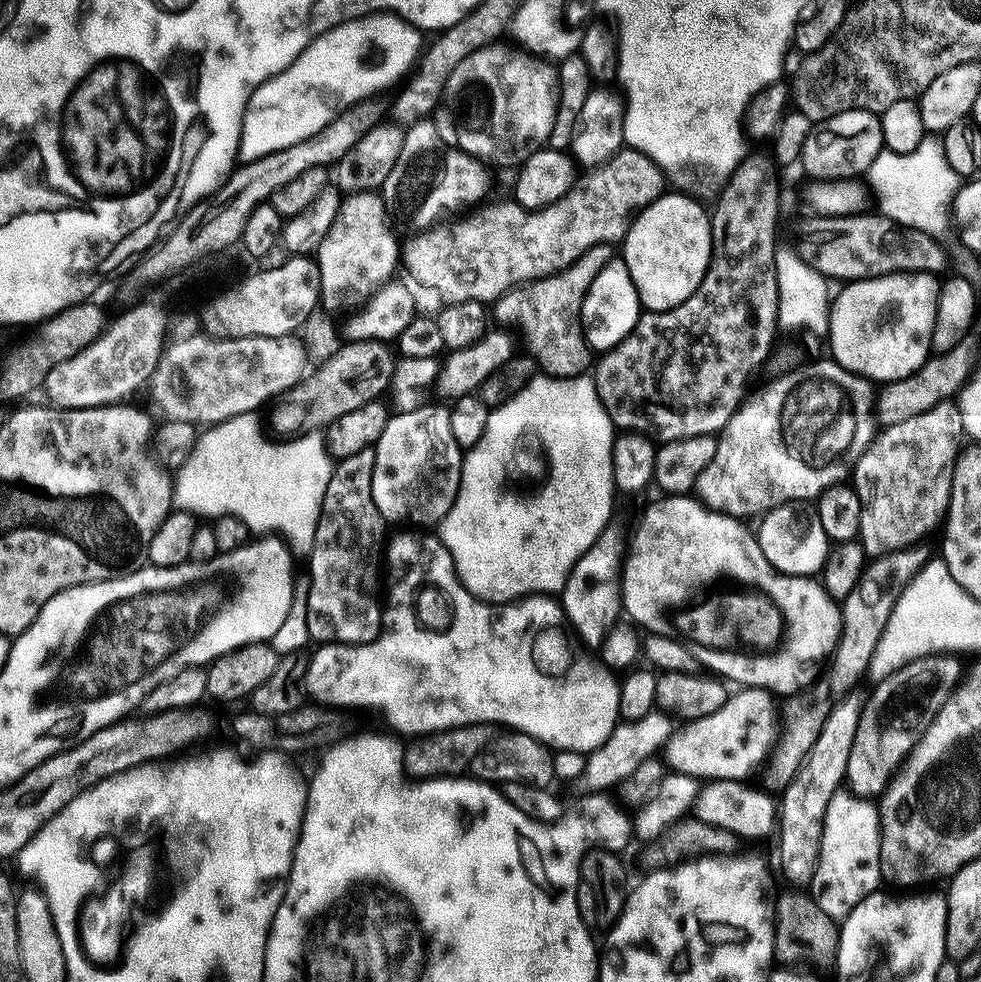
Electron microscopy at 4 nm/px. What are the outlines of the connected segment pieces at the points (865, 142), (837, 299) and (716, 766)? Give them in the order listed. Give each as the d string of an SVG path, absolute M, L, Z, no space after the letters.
M846 110L842 114L834 114L834 118L826 118L819 121L813 127L810 138L806 138L806 146L802 146L799 167L804 167L809 177L817 180L850 180L860 178L867 173L868 167L878 158L878 154L884 148L884 135L877 113L866 110Z
M891 272L845 283L837 296L835 293L828 313L826 339L832 347L831 359L869 382L901 380L917 372L930 359L932 352L932 331L940 286L941 281L931 272Z
M741 687L706 718L681 723L662 745L662 760L673 773L697 781L749 779L748 774L767 759L778 735L778 704L764 688Z

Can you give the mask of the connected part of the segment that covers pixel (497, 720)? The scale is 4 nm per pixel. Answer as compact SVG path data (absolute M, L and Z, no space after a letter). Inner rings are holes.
M410 530L414 532L400 532L396 537L389 539L386 544L386 572L393 576L396 581L392 584L392 589L387 589L386 592L386 607L382 612L382 627L380 630L380 636L374 638L374 642L369 644L321 644L313 651L309 661L309 674L306 678L308 685L309 695L312 696L317 705L320 706L335 706L337 709L345 710L344 708L358 708L360 706L382 706L384 710L384 716L388 719L388 724L393 733L399 734L401 737L408 736L407 738L419 738L430 732L445 732L448 728L462 728L465 724L491 724L493 726L499 726L499 724L505 724L503 727L508 730L515 730L518 732L525 732L528 736L533 736L538 742L547 744L553 749L562 751L578 751L585 754L593 752L594 749L600 748L605 742L606 738L610 738L612 729L617 721L620 720L620 680L617 673L613 669L609 668L603 660L597 658L595 655L587 656L584 652L576 652L576 648L572 645L573 637L570 635L569 629L566 627L566 619L563 609L561 608L561 601L553 598L548 594L541 594L538 596L521 596L519 600L514 600L510 604L488 604L484 600L479 600L476 596L471 596L464 587L462 582L456 576L456 567L452 561L452 555L450 550L446 550L446 546L440 541L439 535L432 534L432 536L423 536L423 531Z

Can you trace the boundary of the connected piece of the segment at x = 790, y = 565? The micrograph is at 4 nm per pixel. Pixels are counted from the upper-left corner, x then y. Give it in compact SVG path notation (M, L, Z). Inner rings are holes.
M795 501L780 504L765 513L759 524L760 528L756 530L759 548L777 573L787 576L814 576L823 571L830 541L822 529L821 518L811 503Z

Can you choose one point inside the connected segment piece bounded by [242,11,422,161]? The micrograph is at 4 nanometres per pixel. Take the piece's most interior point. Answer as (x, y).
(348, 63)

